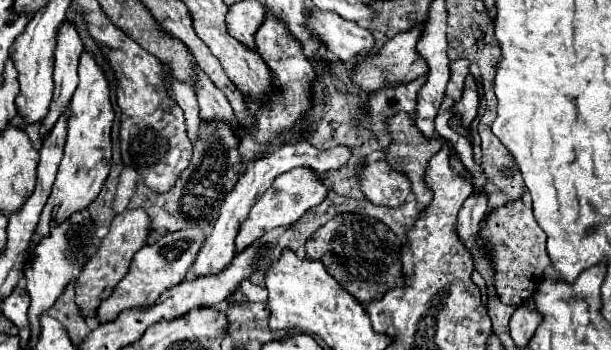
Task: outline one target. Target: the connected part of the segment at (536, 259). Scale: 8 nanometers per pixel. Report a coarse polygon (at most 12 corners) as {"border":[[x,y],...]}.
{"border":[[531,205],[499,207],[479,235],[495,287],[527,303],[551,265]]}

